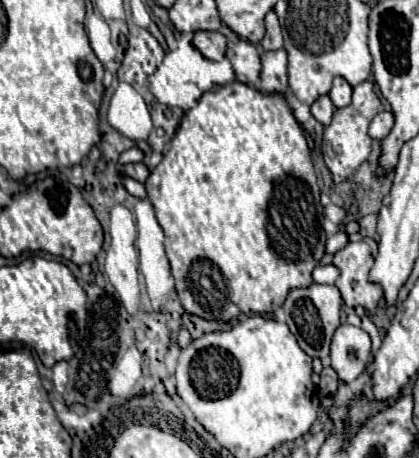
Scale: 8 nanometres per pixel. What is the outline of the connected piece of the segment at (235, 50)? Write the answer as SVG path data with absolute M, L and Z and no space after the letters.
M236 40L228 46L226 50L226 58L232 62L234 70L238 76L246 78L248 82L256 82L258 74L260 74L260 58L258 58L258 50L252 42L248 40Z

